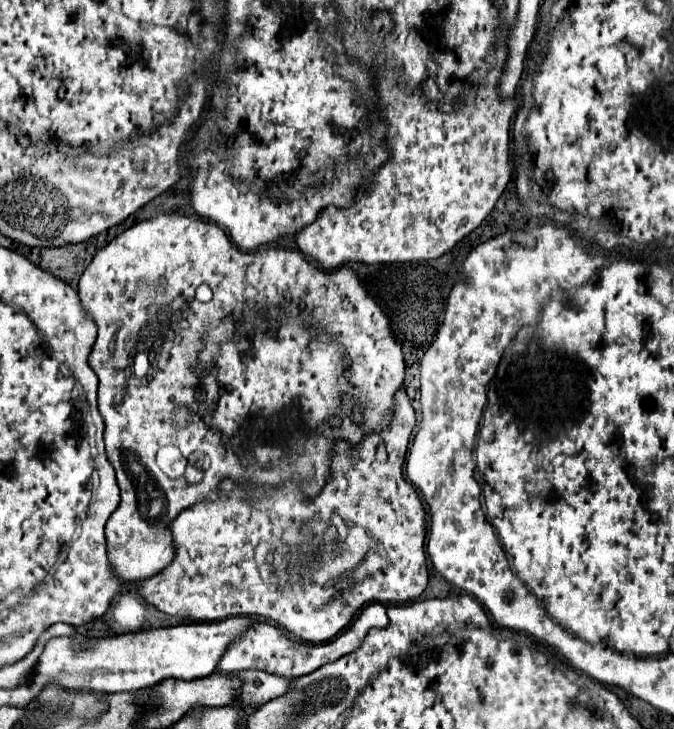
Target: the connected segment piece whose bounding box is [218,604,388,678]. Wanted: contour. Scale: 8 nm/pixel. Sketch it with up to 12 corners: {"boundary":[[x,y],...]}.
{"boundary":[[366,606],[346,632],[324,644],[296,642],[260,622],[220,660],[242,670],[298,678],[354,652],[386,606]]}

